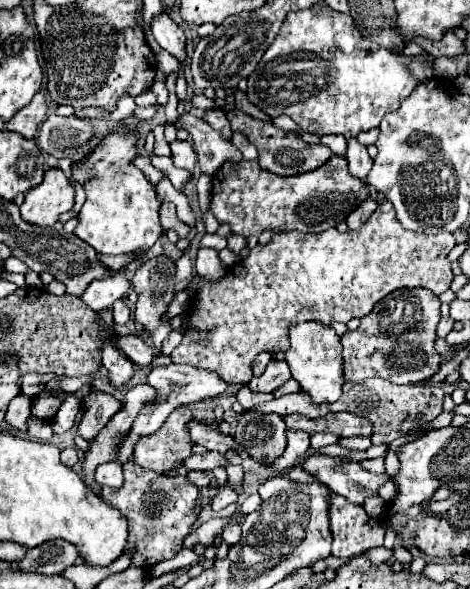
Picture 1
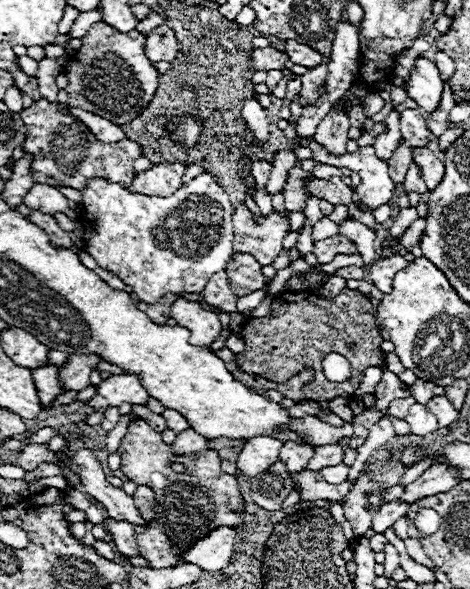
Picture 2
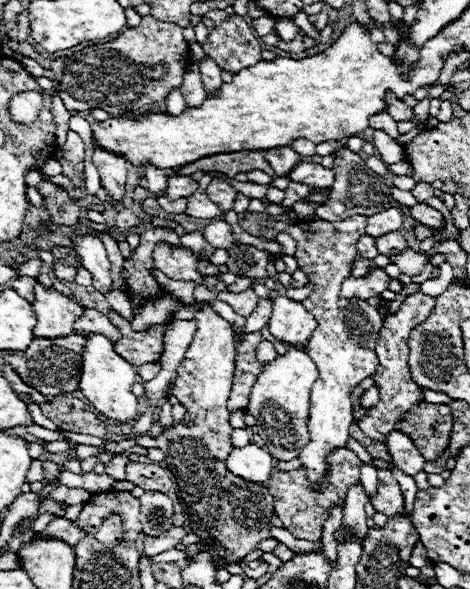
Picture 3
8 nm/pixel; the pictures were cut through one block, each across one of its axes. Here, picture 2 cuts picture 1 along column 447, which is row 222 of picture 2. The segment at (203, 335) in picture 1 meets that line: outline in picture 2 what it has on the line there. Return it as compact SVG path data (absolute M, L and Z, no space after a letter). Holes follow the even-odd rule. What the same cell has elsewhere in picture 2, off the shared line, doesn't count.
M238 204L234 212L234 252L254 254L262 266L272 264L282 250L282 240L290 234L288 216L270 212L254 222L252 212L246 204Z

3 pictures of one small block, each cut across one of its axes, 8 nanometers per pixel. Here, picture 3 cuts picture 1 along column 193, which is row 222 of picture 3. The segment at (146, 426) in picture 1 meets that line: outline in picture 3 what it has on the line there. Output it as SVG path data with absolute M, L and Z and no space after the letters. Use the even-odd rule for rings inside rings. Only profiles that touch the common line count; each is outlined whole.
M388 208L380 214L374 214L374 216L368 216L366 220L366 234L378 238L382 234L388 234L388 232L398 232L402 228L402 222L404 222L404 214L396 208Z

